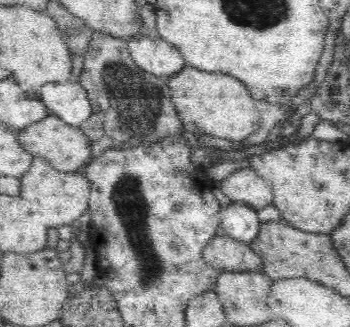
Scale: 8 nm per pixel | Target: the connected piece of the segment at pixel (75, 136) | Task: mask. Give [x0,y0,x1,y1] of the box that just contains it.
[18,114,91,172]

